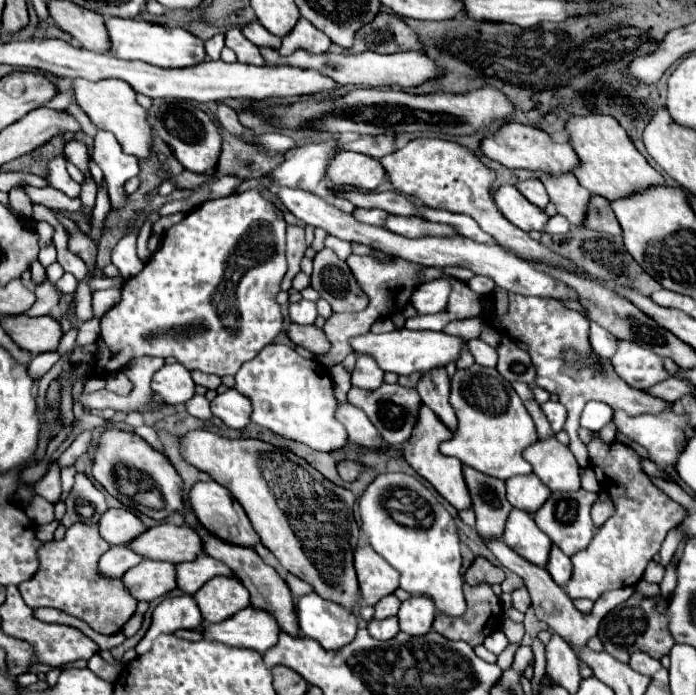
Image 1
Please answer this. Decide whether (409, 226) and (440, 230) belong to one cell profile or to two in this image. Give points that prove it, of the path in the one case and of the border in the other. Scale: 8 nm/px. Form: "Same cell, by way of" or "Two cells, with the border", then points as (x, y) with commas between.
Same cell, by way of (425, 228)

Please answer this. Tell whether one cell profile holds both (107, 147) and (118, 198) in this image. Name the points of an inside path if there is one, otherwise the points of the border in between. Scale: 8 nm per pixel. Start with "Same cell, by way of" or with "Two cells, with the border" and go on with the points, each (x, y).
Same cell, by way of (114, 173)

